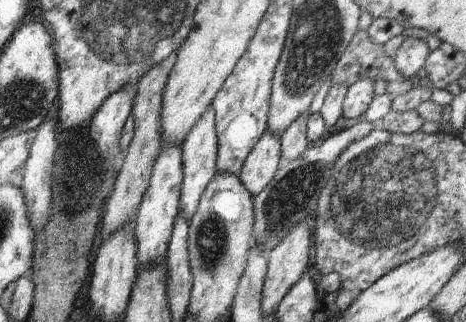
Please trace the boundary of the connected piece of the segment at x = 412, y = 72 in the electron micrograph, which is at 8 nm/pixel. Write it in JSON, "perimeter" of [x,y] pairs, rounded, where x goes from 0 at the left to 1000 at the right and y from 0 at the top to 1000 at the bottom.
{"perimeter":[[[873,115],[843,180],[852,224],[878,252],[910,211],[921,165],[912,124]]]}

